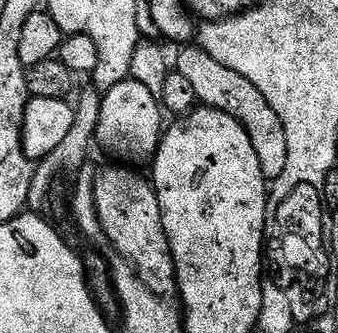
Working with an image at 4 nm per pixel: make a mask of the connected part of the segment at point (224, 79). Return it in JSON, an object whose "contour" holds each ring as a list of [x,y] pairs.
{"contour":[[[183,47],[178,51],[179,58],[176,61],[174,58],[173,61],[174,72],[185,75],[185,79],[193,87],[196,102],[209,109],[225,111],[225,115],[233,115],[233,119],[237,119],[237,123],[245,127],[249,143],[253,143],[253,151],[257,151],[257,159],[261,159],[264,177],[279,177],[281,171],[285,171],[285,163],[289,163],[289,142],[285,139],[285,127],[277,111],[269,107],[269,99],[265,99],[265,95],[261,95],[261,91],[257,91],[257,87],[253,87],[253,83],[249,83],[245,75],[229,71],[229,67],[217,63],[217,59],[213,59],[213,55],[209,55],[204,49]]]}

